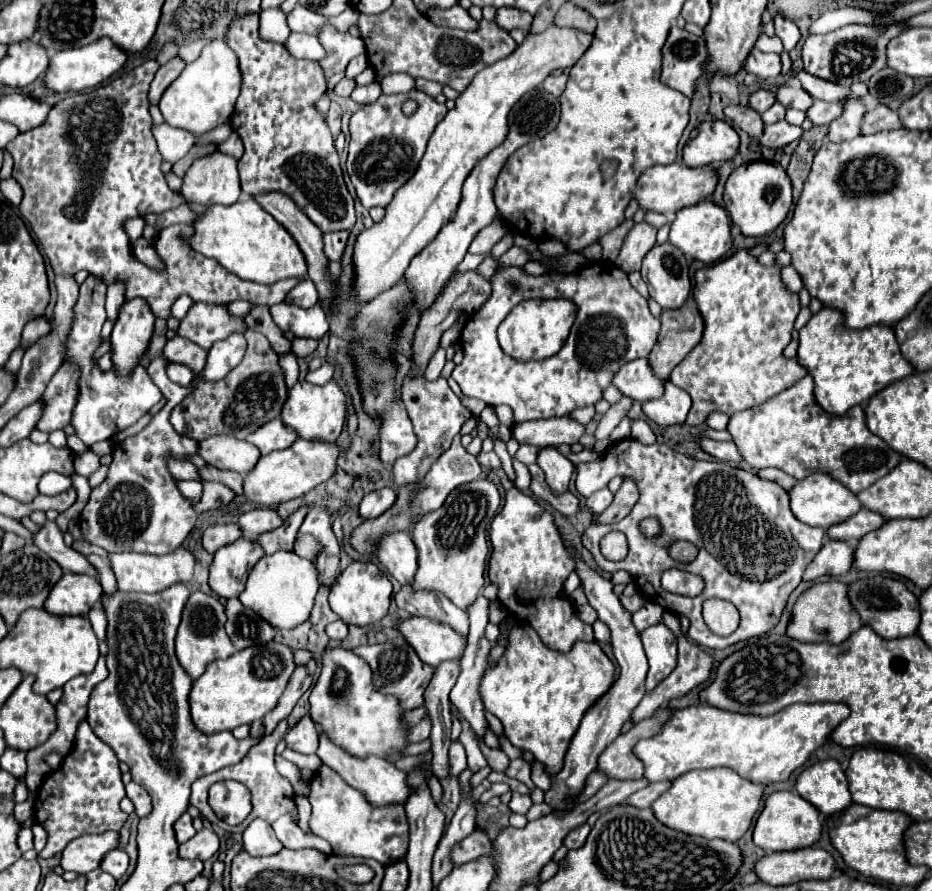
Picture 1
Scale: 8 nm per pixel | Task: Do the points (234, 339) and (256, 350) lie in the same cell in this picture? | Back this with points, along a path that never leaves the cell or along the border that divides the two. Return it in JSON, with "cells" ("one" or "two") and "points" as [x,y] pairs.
{"cells":"two","points":[[199,380],[218,382],[243,361],[247,349],[244,334]]}

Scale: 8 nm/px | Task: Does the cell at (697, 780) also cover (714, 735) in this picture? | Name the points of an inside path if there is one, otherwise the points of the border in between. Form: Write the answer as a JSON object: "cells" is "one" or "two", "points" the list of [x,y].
{"cells":"two","points":[[672,781],[696,769],[727,767],[751,782],[766,785]]}

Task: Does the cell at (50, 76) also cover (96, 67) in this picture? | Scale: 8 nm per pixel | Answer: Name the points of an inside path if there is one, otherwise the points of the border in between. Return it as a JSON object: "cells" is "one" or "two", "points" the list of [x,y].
{"cells":"one","points":[[63,78]]}

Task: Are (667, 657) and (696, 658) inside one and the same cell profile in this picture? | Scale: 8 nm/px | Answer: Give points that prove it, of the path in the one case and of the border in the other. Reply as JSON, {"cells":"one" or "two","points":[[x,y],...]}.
{"cells":"two","points":[[646,691],[656,688],[657,684],[665,680],[678,664],[677,637],[662,621]]}

